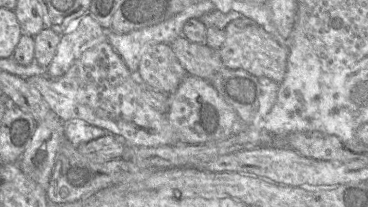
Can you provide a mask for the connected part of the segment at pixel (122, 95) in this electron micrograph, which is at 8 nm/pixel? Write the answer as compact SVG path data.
M108 41L85 51L59 78L36 75L27 80L64 123L74 118L82 119L105 129L107 134L113 134L131 146L185 144L180 143L166 114L157 111L144 99L143 85Z

